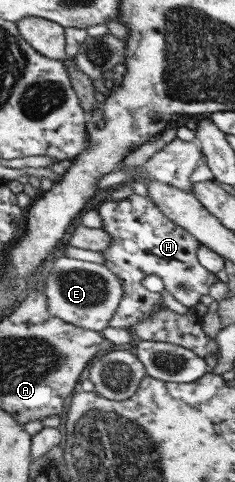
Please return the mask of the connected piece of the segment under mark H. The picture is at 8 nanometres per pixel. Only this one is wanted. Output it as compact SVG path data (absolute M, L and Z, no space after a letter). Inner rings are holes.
M133 193L118 201L108 199L96 211L101 217L100 229L111 236L108 248L100 252L102 264L119 280L123 295L106 327L131 331L136 323L164 306L160 292L149 292L141 284L141 279L147 275L159 277L163 291L187 308L199 303L199 299L209 293L209 287L216 281L214 274L197 261L196 251L200 243L169 221L149 198Z

